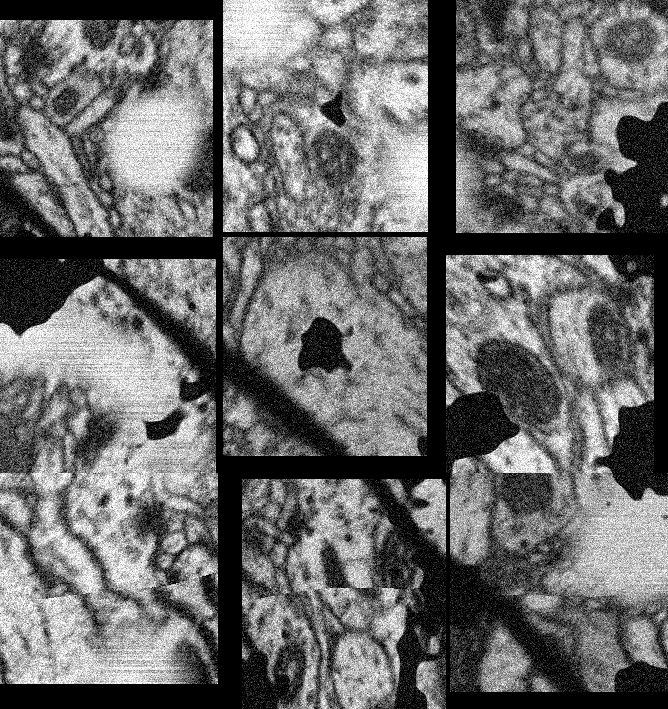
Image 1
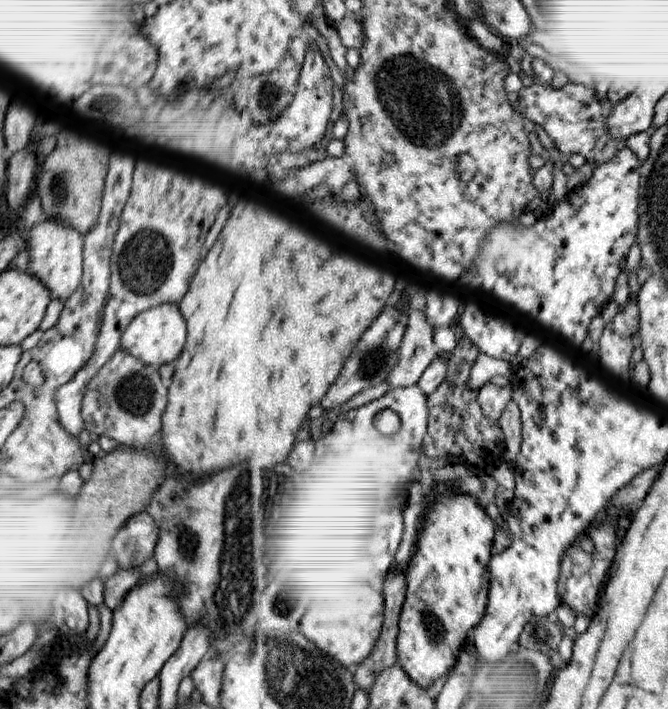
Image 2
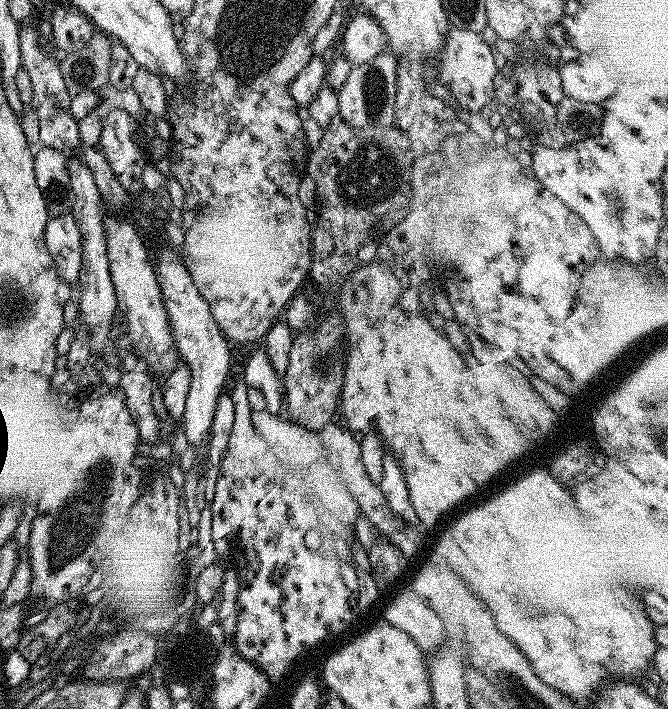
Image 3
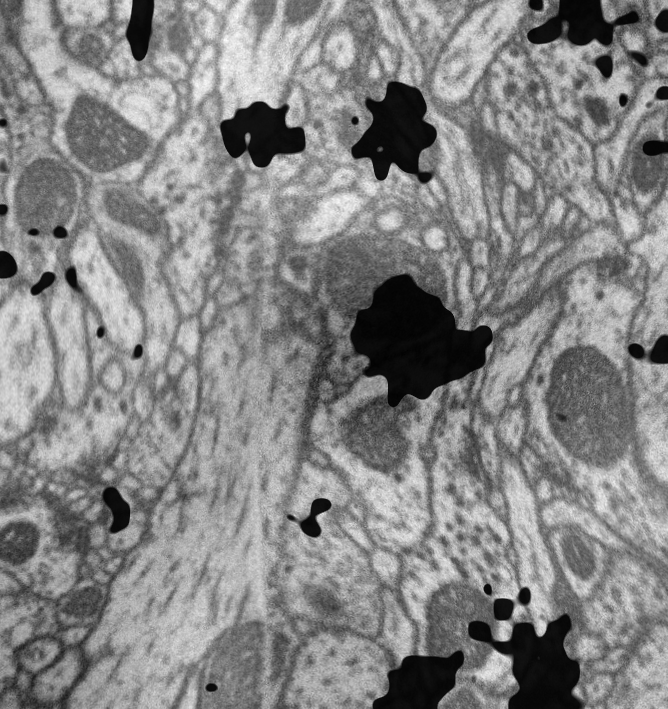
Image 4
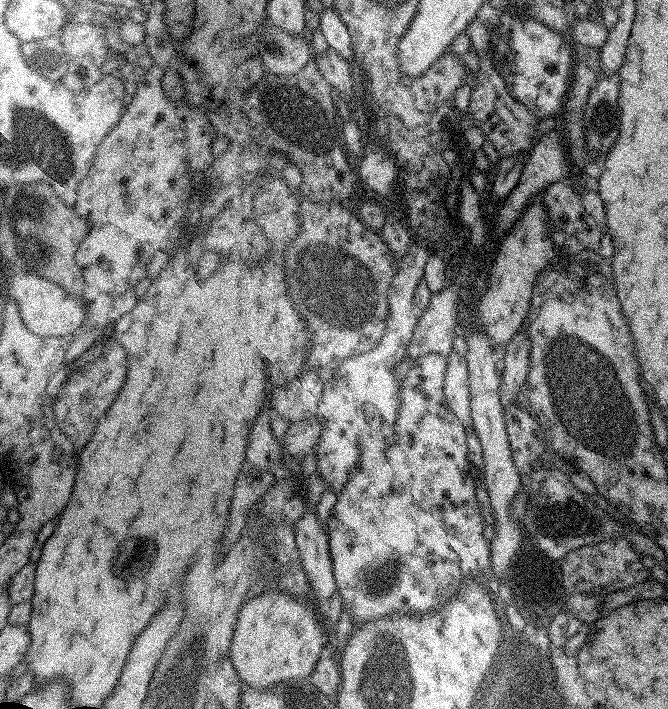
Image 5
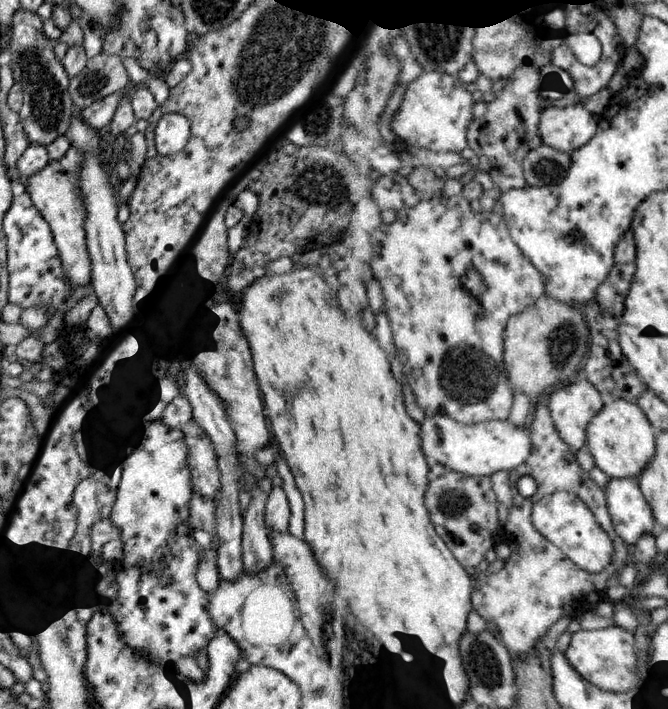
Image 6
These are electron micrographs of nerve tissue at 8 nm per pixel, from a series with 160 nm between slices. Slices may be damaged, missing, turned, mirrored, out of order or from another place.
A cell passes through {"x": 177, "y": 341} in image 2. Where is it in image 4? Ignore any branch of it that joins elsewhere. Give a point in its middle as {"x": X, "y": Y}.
{"x": 89, "y": 265}

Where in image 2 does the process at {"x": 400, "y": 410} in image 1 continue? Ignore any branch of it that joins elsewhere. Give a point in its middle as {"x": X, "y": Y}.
{"x": 266, "y": 318}

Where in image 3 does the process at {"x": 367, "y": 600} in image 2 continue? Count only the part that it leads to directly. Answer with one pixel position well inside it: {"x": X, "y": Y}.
{"x": 378, "y": 672}

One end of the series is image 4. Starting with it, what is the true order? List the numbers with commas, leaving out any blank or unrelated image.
4, 5, 3, 6, 1, 2

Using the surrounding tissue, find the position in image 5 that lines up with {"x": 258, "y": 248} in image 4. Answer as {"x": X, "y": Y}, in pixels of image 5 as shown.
{"x": 227, "y": 245}

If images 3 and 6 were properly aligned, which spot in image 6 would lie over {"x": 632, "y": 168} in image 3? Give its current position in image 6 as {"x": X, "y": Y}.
{"x": 589, "y": 227}

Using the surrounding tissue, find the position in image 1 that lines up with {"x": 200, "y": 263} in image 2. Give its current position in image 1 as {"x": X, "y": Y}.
{"x": 453, "y": 369}

